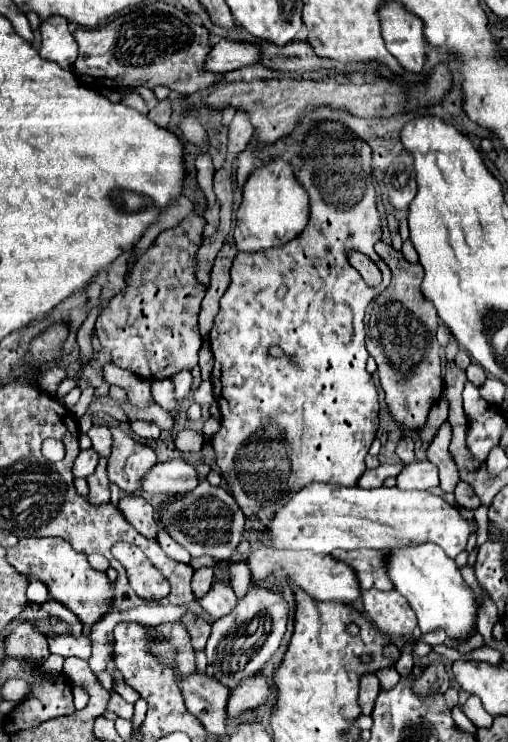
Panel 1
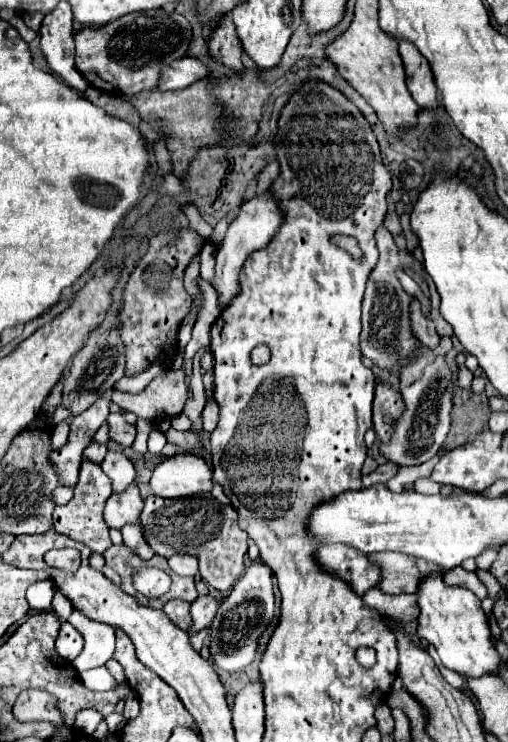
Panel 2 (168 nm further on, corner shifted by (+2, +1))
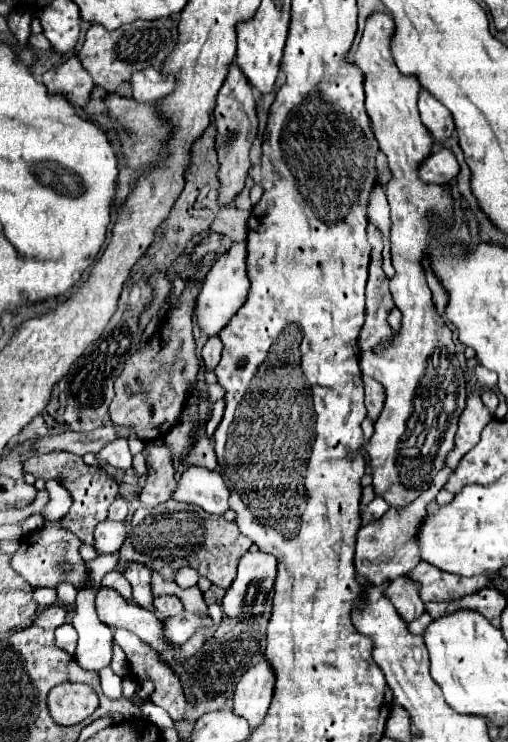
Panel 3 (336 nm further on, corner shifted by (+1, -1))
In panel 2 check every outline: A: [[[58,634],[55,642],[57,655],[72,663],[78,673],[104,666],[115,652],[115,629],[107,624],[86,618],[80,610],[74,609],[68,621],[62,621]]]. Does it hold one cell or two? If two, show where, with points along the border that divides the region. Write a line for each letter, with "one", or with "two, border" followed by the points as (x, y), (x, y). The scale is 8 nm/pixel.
A: two, border (67, 621), (78, 631), (83, 640), (82, 648), (72, 662)

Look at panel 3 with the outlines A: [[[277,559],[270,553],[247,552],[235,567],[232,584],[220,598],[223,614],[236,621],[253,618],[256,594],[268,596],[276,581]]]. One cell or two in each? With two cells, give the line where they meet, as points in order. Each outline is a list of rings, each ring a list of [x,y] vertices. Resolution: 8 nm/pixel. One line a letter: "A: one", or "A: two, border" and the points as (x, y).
A: one

